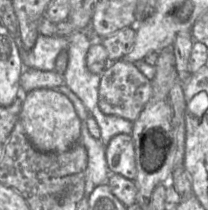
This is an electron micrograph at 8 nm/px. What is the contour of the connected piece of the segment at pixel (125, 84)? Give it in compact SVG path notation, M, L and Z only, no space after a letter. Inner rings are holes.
M116 60L101 73L98 106L104 114L134 122L151 98L152 81L134 63Z

